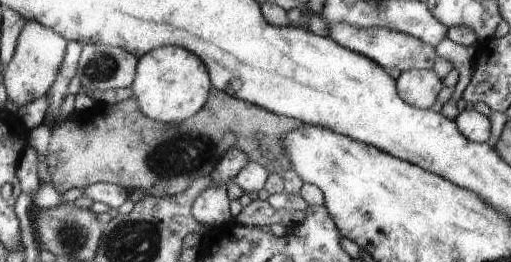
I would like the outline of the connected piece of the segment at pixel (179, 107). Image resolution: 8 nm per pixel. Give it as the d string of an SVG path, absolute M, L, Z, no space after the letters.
M161 46L138 60L136 76L131 87L147 117L163 123L179 123L204 108L213 89L212 79L202 58L193 51L184 47Z

